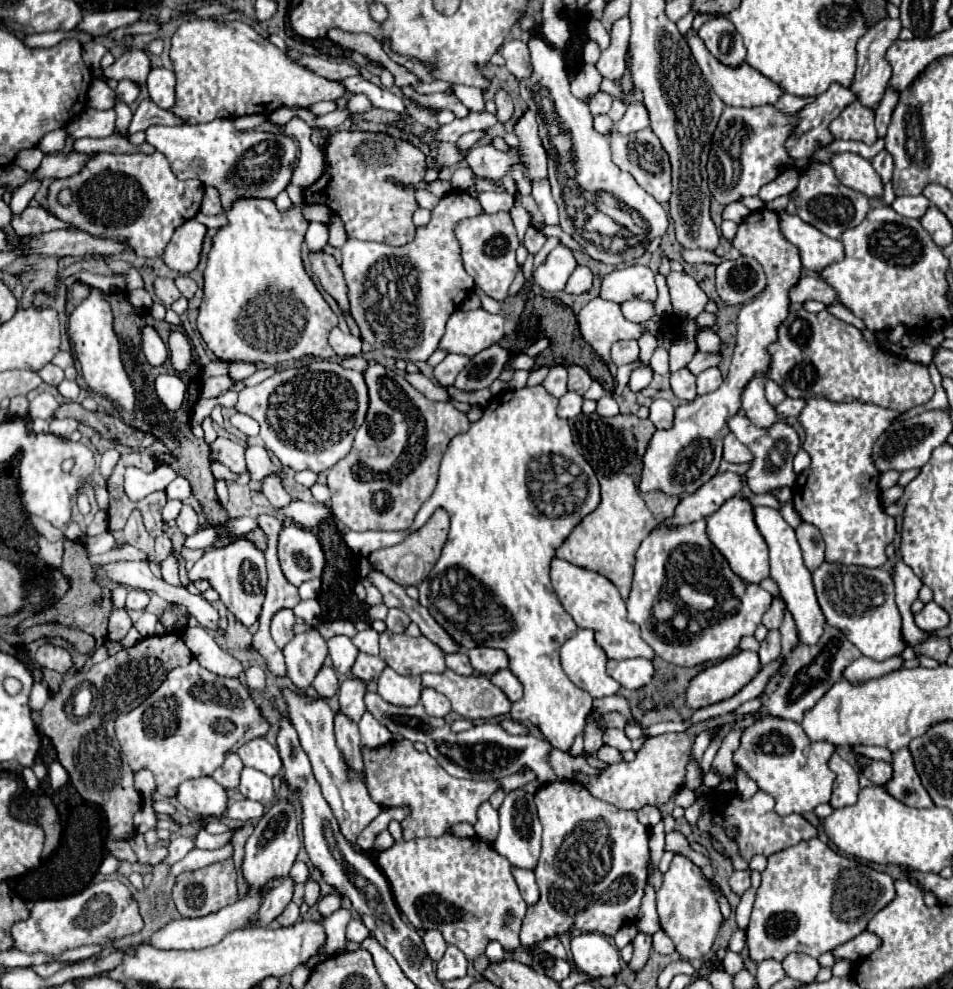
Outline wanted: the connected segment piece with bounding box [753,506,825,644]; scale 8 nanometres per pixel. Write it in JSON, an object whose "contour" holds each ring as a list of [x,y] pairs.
{"contour":[[[755,506],[753,508],[753,516],[755,516],[755,524],[761,532],[761,536],[765,538],[767,546],[769,546],[769,556],[771,556],[771,578],[777,582],[783,600],[787,602],[787,610],[791,612],[795,624],[797,624],[797,632],[799,638],[807,644],[815,644],[821,634],[823,634],[823,612],[821,606],[815,598],[815,590],[813,590],[813,582],[811,582],[811,574],[809,570],[803,566],[803,558],[799,554],[799,544],[795,538],[795,530],[783,520],[781,512],[775,508],[767,508],[767,506]]]}

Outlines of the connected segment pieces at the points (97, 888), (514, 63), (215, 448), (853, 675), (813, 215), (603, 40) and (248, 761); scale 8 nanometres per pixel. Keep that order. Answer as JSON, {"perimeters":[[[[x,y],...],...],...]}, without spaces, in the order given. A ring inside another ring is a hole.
{"perimeters":[[[[101,880],[99,884],[87,886],[83,892],[61,898],[61,900],[39,900],[29,920],[17,922],[11,930],[15,948],[23,952],[47,952],[59,954],[69,948],[79,948],[85,944],[101,944],[109,946],[113,940],[123,938],[127,934],[135,934],[143,928],[143,920],[139,918],[139,910],[131,892],[119,880]]],[[[509,40],[503,44],[501,54],[507,60],[507,70],[511,74],[515,74],[517,80],[523,80],[523,78],[527,78],[527,74],[531,74],[531,64],[527,62],[529,50],[527,50],[525,42]]],[[[217,438],[211,444],[211,456],[213,460],[225,464],[229,470],[247,474],[247,464],[245,464],[245,446],[239,442],[233,442],[229,438]]],[[[859,658],[855,660],[845,672],[843,678],[851,680],[851,682],[861,682],[861,680],[871,680],[871,678],[879,678],[883,674],[889,674],[893,670],[899,670],[903,666],[903,658],[889,658],[885,662],[875,662],[871,658]]],[[[815,162],[801,174],[797,188],[789,194],[789,202],[785,206],[785,212],[799,216],[803,222],[815,226],[817,230],[821,230],[829,238],[841,238],[841,234],[845,230],[855,228],[863,222],[869,208],[871,208],[871,204],[865,194],[843,186],[835,178],[835,172],[831,170],[831,166],[827,166],[825,162]]],[[[589,20],[587,24],[587,32],[589,32],[589,38],[593,38],[601,50],[609,48],[609,34],[605,32],[603,24],[599,20]]],[[[253,738],[253,740],[245,742],[237,750],[237,754],[245,766],[251,766],[251,768],[255,768],[267,776],[275,776],[281,770],[279,752],[265,738]]]]}

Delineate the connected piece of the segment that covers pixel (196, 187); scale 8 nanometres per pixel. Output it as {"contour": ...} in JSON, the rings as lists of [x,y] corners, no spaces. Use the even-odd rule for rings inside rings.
{"contour":[[[161,152],[155,154],[95,154],[95,158],[91,162],[87,162],[87,166],[65,180],[53,180],[49,186],[49,194],[47,194],[47,204],[49,204],[49,212],[63,220],[63,222],[71,222],[75,228],[101,236],[101,238],[115,238],[119,242],[123,242],[123,238],[127,238],[127,242],[131,242],[131,250],[135,250],[137,256],[143,258],[159,258],[163,256],[165,246],[169,244],[173,232],[177,226],[181,226],[183,222],[187,222],[189,218],[195,218],[195,214],[201,208],[201,200],[203,200],[203,184],[197,180],[177,180],[169,168],[167,158]],[[63,188],[71,188],[73,190],[73,204],[69,208],[59,206],[57,202],[57,194]]]}

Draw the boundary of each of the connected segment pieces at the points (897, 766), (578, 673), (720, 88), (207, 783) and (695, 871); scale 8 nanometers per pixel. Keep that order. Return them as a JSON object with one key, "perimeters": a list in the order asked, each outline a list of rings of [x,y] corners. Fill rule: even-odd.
{"perimeters":[[[[901,748],[901,750],[893,752],[891,766],[893,766],[893,776],[889,782],[883,784],[883,788],[893,798],[897,798],[899,802],[903,802],[911,808],[931,808],[933,802],[919,780],[919,774],[913,766],[909,748]]],[[[581,628],[561,646],[561,666],[565,674],[593,698],[613,696],[621,688],[621,684],[607,674],[605,664],[607,654],[595,642],[593,630]]],[[[693,28],[687,30],[685,40],[691,48],[691,54],[695,56],[703,76],[711,82],[715,94],[725,102],[725,106],[743,106],[743,108],[753,108],[753,106],[765,106],[765,104],[775,104],[779,100],[779,96],[783,94],[783,90],[779,86],[775,86],[775,82],[771,82],[769,78],[765,78],[763,74],[759,74],[755,68],[751,68],[749,64],[741,64],[737,68],[725,66],[721,64],[703,44],[703,40],[697,36],[697,32]]],[[[211,776],[183,782],[177,792],[179,804],[203,818],[221,818],[227,810],[227,792]]],[[[675,856],[663,876],[663,884],[657,890],[657,914],[663,932],[673,940],[675,950],[685,960],[703,960],[711,952],[717,930],[723,924],[715,894],[709,890],[699,868],[685,856]]]]}

